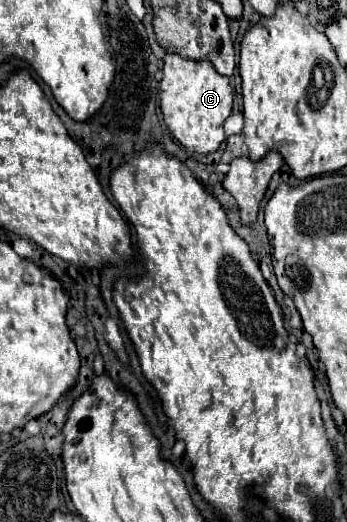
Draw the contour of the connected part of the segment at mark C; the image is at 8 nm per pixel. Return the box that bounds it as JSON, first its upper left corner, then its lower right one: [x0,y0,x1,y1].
[160,52,234,154]

